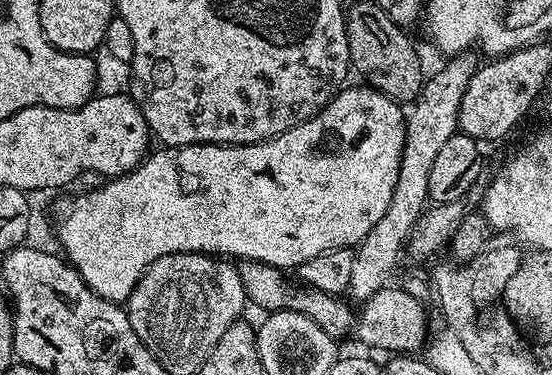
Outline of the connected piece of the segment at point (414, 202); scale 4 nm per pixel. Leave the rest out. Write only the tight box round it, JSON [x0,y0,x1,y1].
[348,51,479,303]

